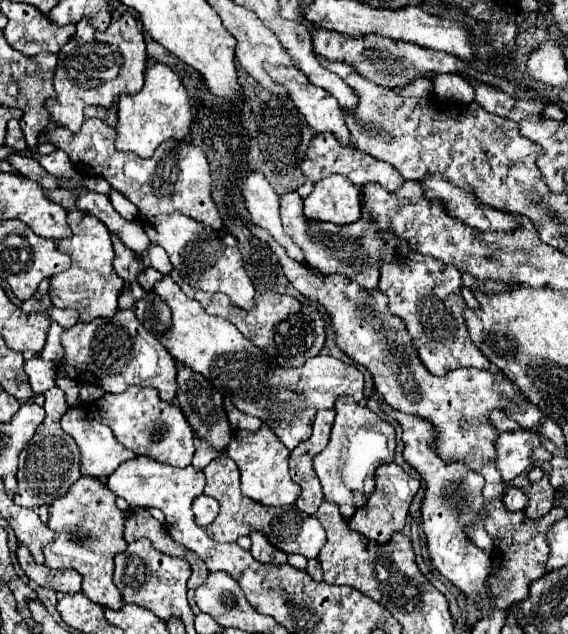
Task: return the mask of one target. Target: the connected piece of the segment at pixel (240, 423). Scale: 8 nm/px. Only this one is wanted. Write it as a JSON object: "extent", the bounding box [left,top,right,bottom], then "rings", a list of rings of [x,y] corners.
{"extent":[224,401,262,431],"rings":[[[230,401],[224,403],[224,409],[226,409],[226,415],[228,415],[228,423],[232,427],[232,431],[240,431],[240,429],[248,429],[248,431],[258,431],[262,421],[256,419],[256,417],[250,417],[242,411],[238,411]]]}

